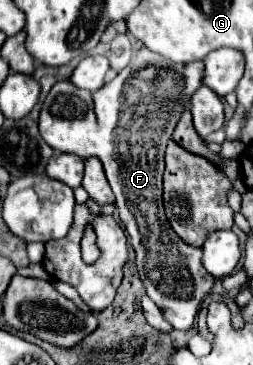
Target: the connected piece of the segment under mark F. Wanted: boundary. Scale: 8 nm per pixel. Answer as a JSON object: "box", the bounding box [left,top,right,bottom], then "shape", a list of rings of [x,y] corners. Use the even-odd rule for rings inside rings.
{"box":[40,47,218,331],"shape":[[[142,47],[136,53],[136,61],[132,65],[124,67],[116,77],[114,77],[114,97],[118,95],[118,109],[116,113],[110,113],[110,117],[100,125],[96,111],[94,111],[94,99],[88,91],[74,87],[72,81],[58,81],[50,93],[44,99],[42,111],[40,111],[40,135],[54,147],[56,151],[62,153],[74,153],[82,159],[88,157],[98,157],[104,165],[108,183],[116,195],[116,209],[118,215],[130,235],[130,243],[136,251],[136,267],[140,271],[140,279],[144,283],[146,295],[158,305],[162,311],[164,319],[180,331],[188,331],[194,325],[194,317],[198,313],[198,307],[202,299],[212,291],[214,283],[218,281],[214,275],[210,275],[202,267],[202,251],[196,247],[186,245],[170,227],[166,215],[164,215],[164,205],[162,205],[162,173],[164,173],[164,151],[168,145],[168,139],[172,137],[172,131],[176,123],[180,121],[180,115],[186,107],[186,101],[190,101],[190,95],[202,85],[204,77],[204,63],[174,63],[166,61],[162,55],[152,53],[150,49]],[[128,79],[134,79],[134,85],[126,85]]]}

